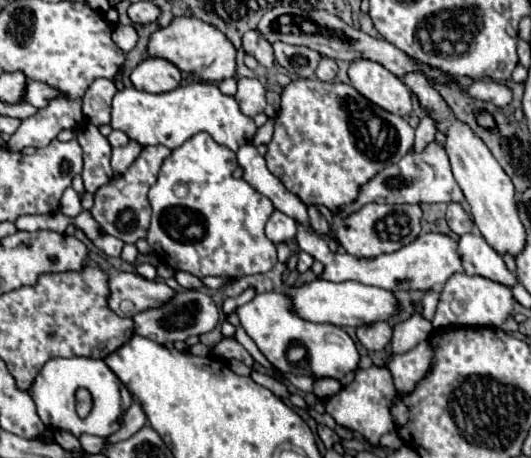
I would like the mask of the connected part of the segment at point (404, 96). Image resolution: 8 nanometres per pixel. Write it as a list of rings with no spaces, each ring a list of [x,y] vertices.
[[[355,59],[349,65],[351,85],[381,109],[407,117],[411,113],[409,87],[383,65],[369,59]]]

